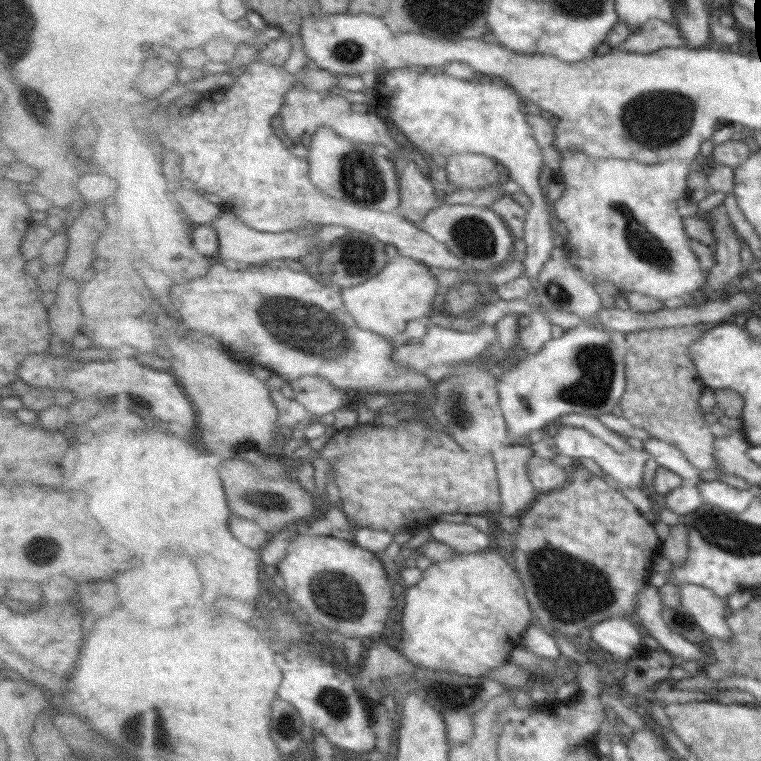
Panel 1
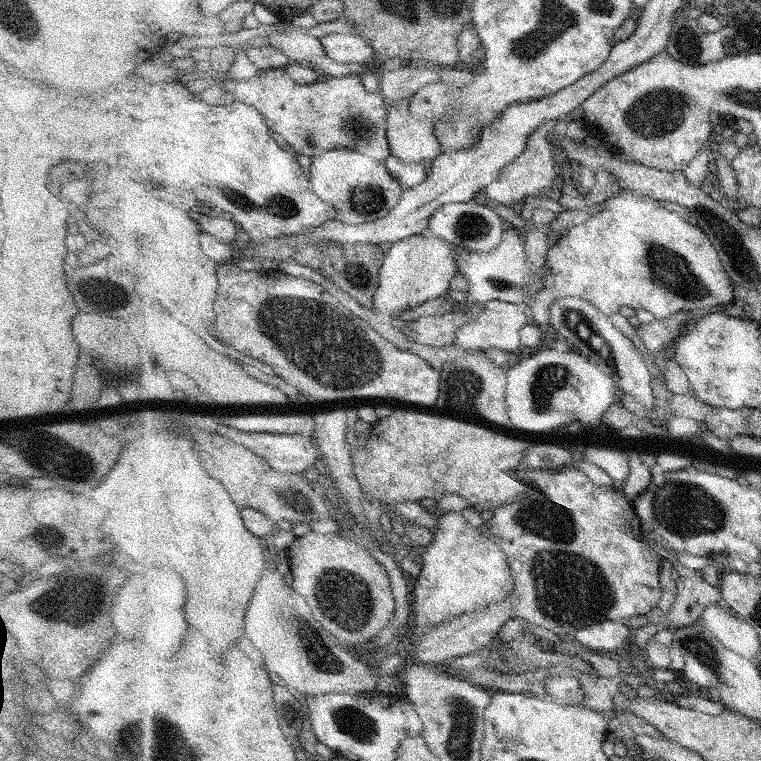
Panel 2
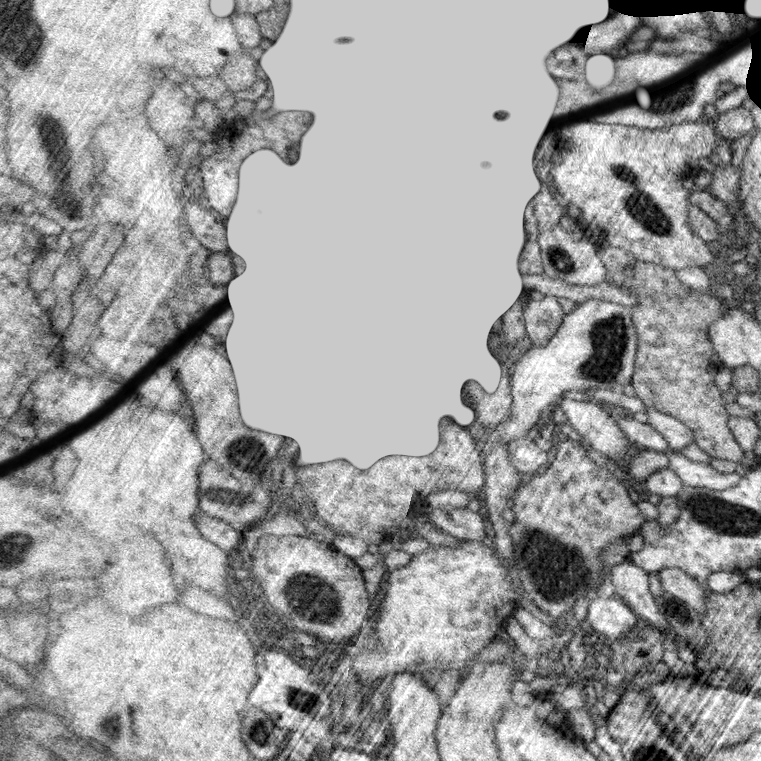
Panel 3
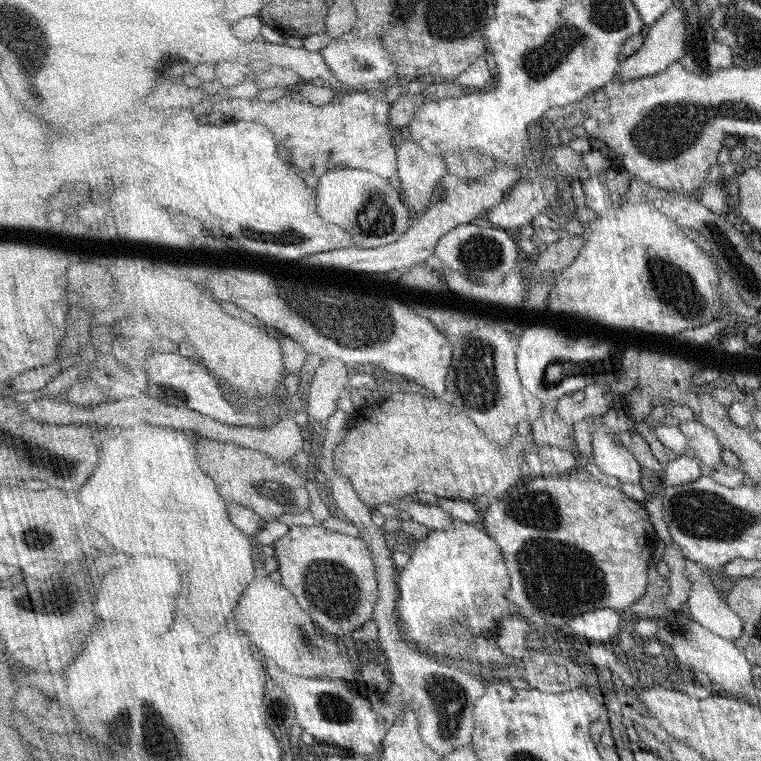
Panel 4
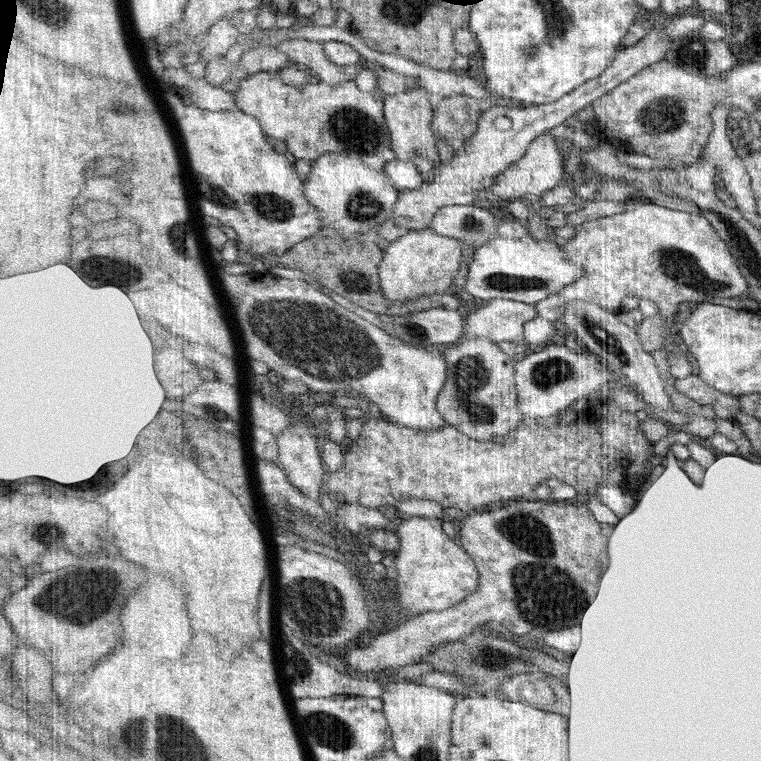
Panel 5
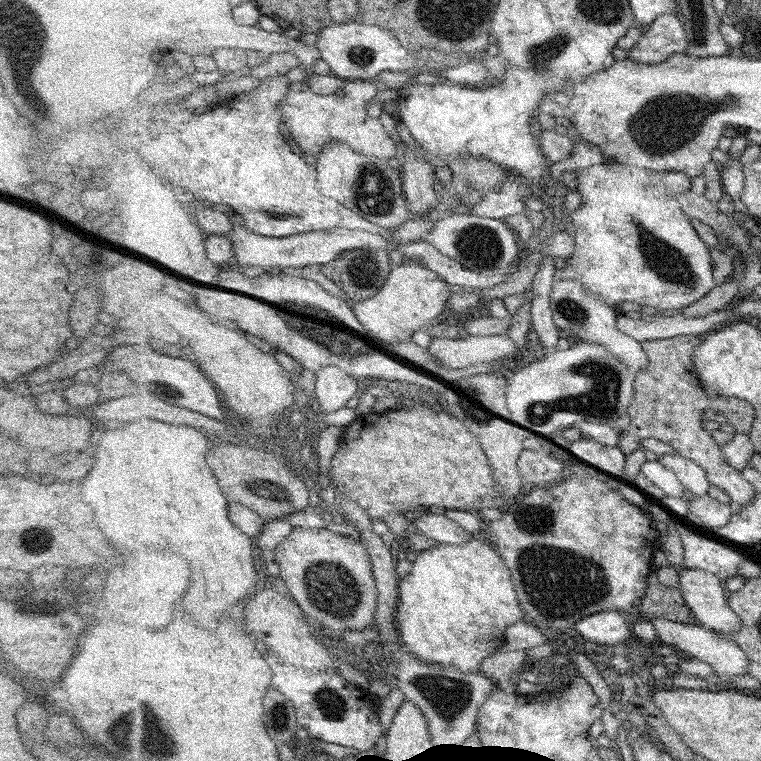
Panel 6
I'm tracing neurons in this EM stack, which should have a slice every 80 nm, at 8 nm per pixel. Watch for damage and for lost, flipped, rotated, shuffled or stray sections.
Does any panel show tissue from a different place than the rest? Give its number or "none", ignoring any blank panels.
none

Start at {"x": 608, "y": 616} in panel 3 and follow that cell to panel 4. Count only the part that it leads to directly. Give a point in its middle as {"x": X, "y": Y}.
{"x": 599, "y": 626}

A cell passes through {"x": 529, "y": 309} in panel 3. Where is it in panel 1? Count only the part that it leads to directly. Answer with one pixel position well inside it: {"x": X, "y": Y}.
{"x": 439, "y": 115}

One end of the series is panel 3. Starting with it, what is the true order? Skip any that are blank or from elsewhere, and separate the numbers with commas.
3, 1, 6, 4, 2, 5

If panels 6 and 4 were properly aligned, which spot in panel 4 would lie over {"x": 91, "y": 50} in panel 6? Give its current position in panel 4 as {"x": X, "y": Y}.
{"x": 92, "y": 57}

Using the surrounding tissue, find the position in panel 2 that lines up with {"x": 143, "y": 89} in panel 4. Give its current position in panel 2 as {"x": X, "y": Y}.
{"x": 134, "y": 69}

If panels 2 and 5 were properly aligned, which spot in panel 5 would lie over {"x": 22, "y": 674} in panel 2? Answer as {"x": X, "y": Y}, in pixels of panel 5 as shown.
{"x": 21, "y": 671}

